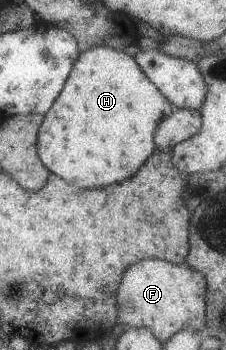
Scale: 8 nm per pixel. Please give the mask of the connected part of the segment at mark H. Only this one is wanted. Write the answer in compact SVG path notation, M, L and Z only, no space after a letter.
M91 46L84 52L80 52L77 59L73 62L73 67L56 98L53 100L51 107L44 113L44 118L39 124L37 132L37 153L41 163L55 173L57 177L63 177L67 183L81 187L81 189L93 189L93 187L107 187L113 183L121 183L125 179L129 179L139 167L141 163L145 163L145 159L149 157L155 150L156 145L153 141L155 127L161 118L167 117L175 109L171 102L147 79L147 76L141 71L139 65L133 56L129 56L124 51L114 50L103 46Z

